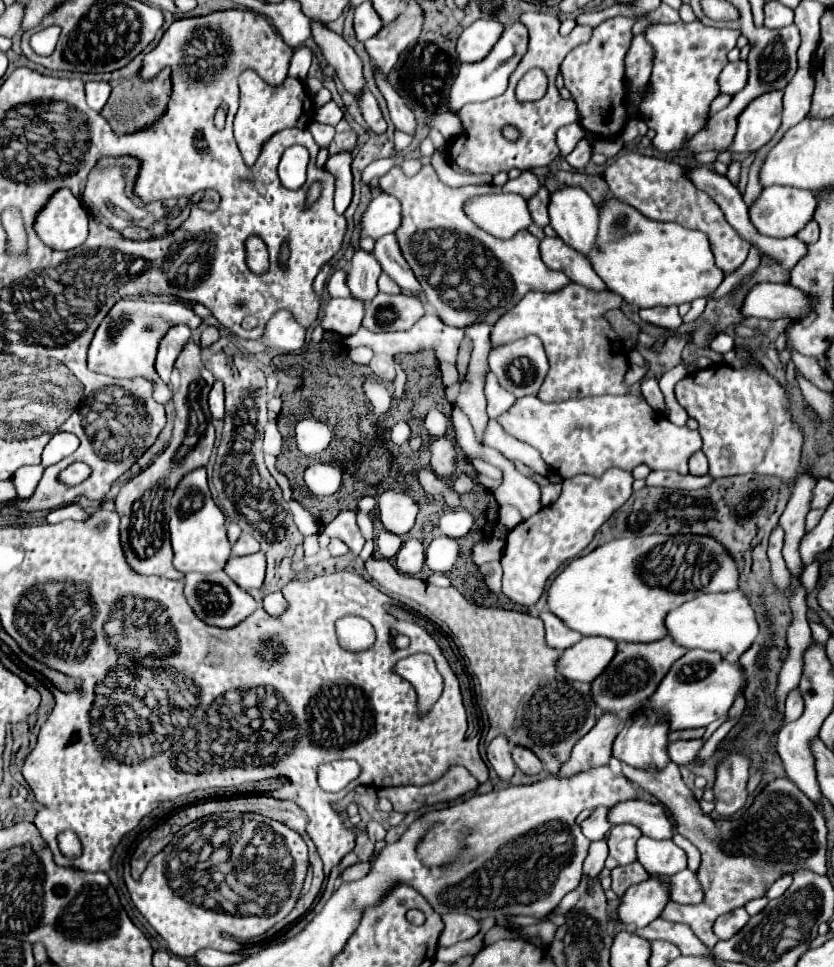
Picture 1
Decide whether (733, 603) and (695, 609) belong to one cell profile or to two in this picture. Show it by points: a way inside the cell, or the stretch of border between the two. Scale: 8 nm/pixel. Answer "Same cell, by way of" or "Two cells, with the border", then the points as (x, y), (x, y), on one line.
Same cell, by way of (714, 609)

